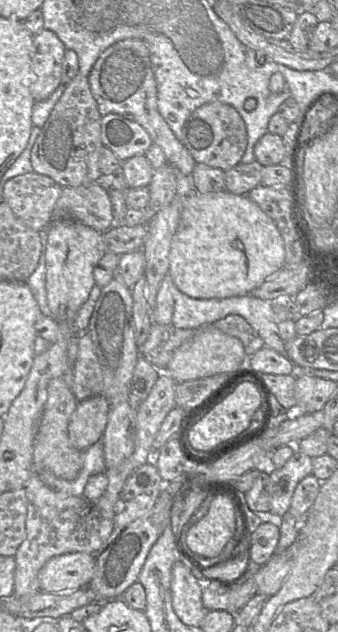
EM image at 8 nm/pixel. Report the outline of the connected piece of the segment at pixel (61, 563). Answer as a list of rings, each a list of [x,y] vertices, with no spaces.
[[[76,552],[52,557],[39,571],[40,591],[62,593],[88,588],[94,568],[94,554]]]

